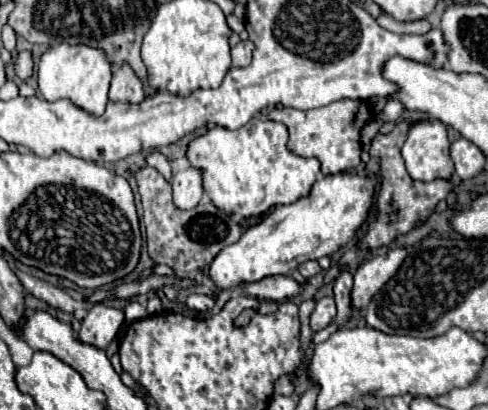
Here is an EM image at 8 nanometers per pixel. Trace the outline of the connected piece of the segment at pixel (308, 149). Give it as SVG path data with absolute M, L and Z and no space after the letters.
M335 101L317 109L291 109L291 107L275 107L269 113L269 119L287 125L289 143L287 147L301 157L317 157L321 163L323 175L335 175L341 171L353 169L361 159L361 143L359 131L371 119L371 111L365 101Z

